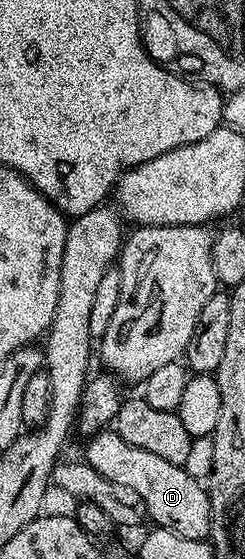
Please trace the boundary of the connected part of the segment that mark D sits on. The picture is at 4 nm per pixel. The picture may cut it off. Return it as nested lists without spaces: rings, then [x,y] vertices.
[[[113,429],[89,436],[87,443],[90,444],[86,447],[84,461],[92,465],[100,477],[124,485],[124,489],[133,489],[140,501],[144,501],[149,522],[154,527],[176,533],[176,537],[209,540],[210,492],[199,480],[192,478],[185,467],[172,465],[172,461],[164,461],[164,457],[156,457],[156,453],[136,449],[136,445],[128,445]]]

